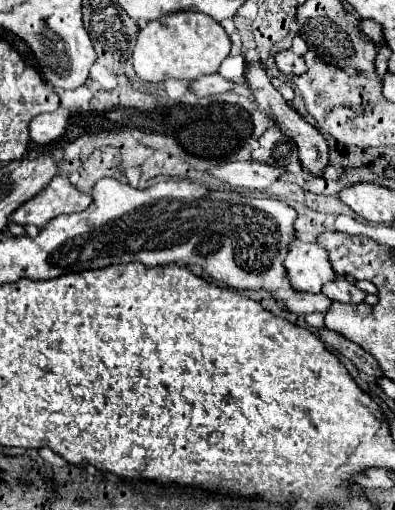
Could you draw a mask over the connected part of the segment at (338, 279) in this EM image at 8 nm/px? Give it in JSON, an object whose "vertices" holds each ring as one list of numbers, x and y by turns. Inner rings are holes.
{"vertices":[[336,275,328,285,324,285,322,293,332,299,332,301,340,301,340,303,362,303,366,293,362,289,358,289,354,283,348,283,346,277]]}

